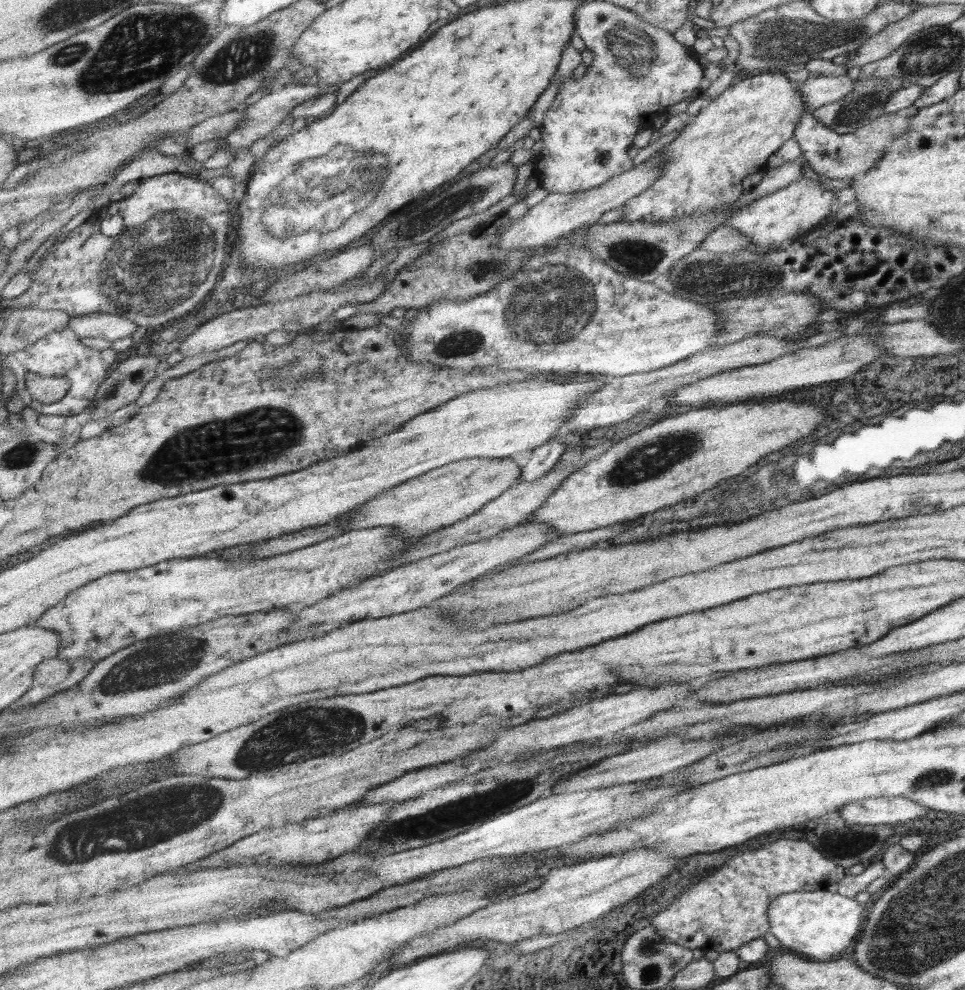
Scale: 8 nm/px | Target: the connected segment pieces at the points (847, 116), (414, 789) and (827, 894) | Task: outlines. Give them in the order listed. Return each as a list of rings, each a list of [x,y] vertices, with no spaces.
[[[869,75],[869,77],[858,78],[853,81],[851,91],[845,94],[843,98],[829,104],[823,104],[823,106],[813,109],[811,113],[813,113],[813,117],[817,121],[832,132],[837,134],[853,133],[858,129],[863,129],[865,124],[869,124],[871,120],[881,116],[883,113],[879,112],[879,106],[889,100],[889,94],[897,92],[897,89],[902,86],[899,77],[875,77],[875,75]]]
[[[453,762],[439,763],[438,765],[431,767],[420,768],[416,771],[408,772],[401,776],[401,778],[393,780],[393,782],[387,782],[387,784],[375,788],[375,790],[369,790],[369,792],[365,794],[365,798],[363,798],[363,802],[369,804],[381,804],[407,801],[410,798],[417,798],[417,796],[421,796],[421,794],[424,795],[426,792],[429,792],[429,790],[433,790],[434,787],[440,788],[441,786],[447,786],[450,782],[456,783],[459,780],[463,780],[466,773],[464,766],[461,767]]]
[[[825,889],[787,892],[773,898],[767,912],[771,934],[777,938],[780,946],[789,948],[789,952],[805,954],[809,956],[808,960],[831,960],[833,956],[848,952],[856,941],[865,914],[866,906],[858,904],[854,898],[845,898]]]

